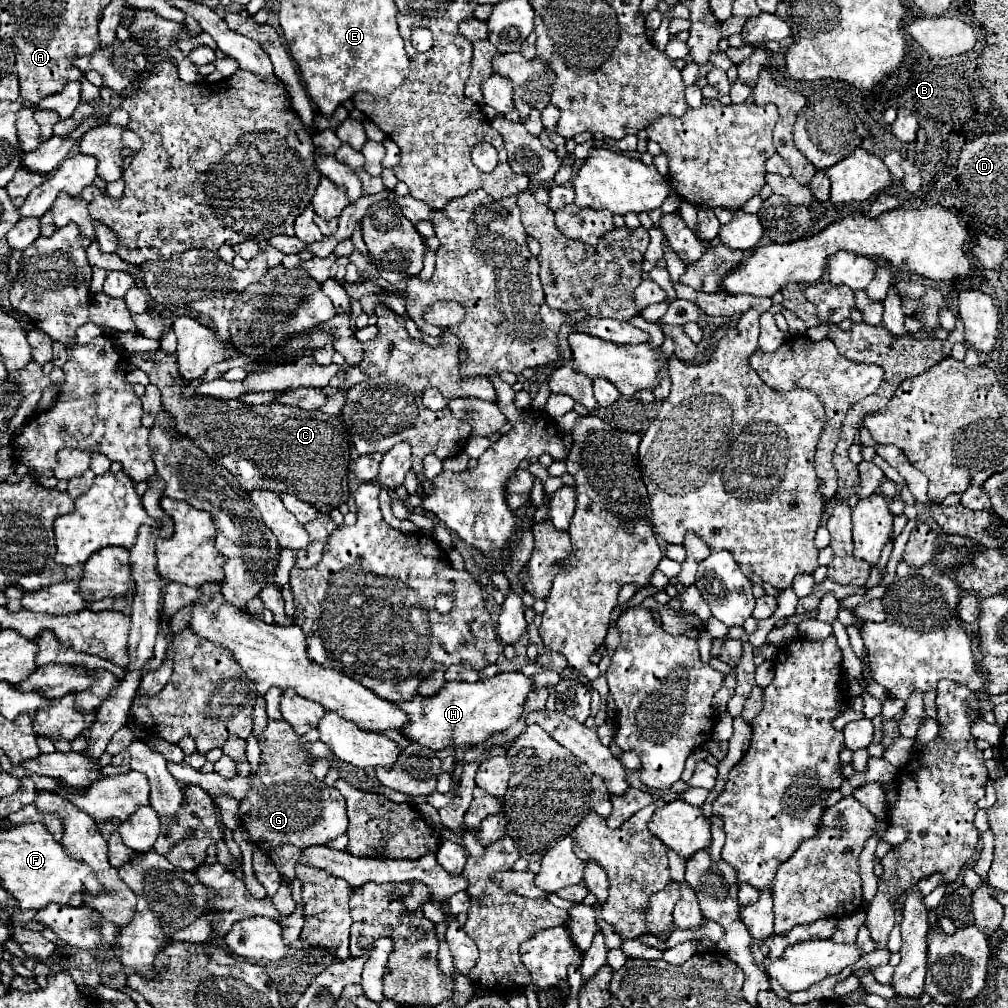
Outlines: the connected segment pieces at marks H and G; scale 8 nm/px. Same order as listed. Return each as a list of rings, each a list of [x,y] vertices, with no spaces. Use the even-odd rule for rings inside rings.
[[[520,671],[498,673],[476,683],[446,683],[442,691],[434,697],[414,697],[414,701],[396,703],[402,711],[410,715],[410,727],[402,731],[410,741],[416,741],[434,751],[450,747],[474,747],[492,735],[510,727],[520,715],[528,699],[528,693],[534,689],[534,679],[526,677]]]
[[[268,721],[268,727],[258,737],[262,749],[260,769],[252,779],[252,787],[246,799],[240,801],[240,817],[244,829],[248,829],[252,841],[268,853],[272,849],[294,845],[326,845],[340,837],[348,829],[346,801],[338,789],[320,783],[312,773],[306,759],[302,759],[302,747],[298,747],[298,735],[290,725],[280,721]]]

